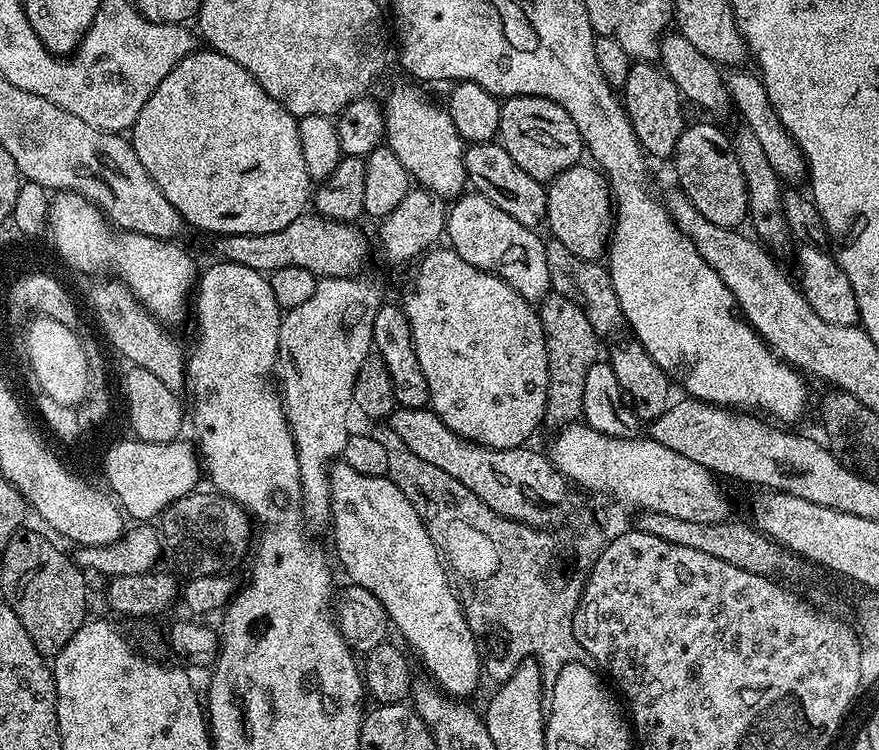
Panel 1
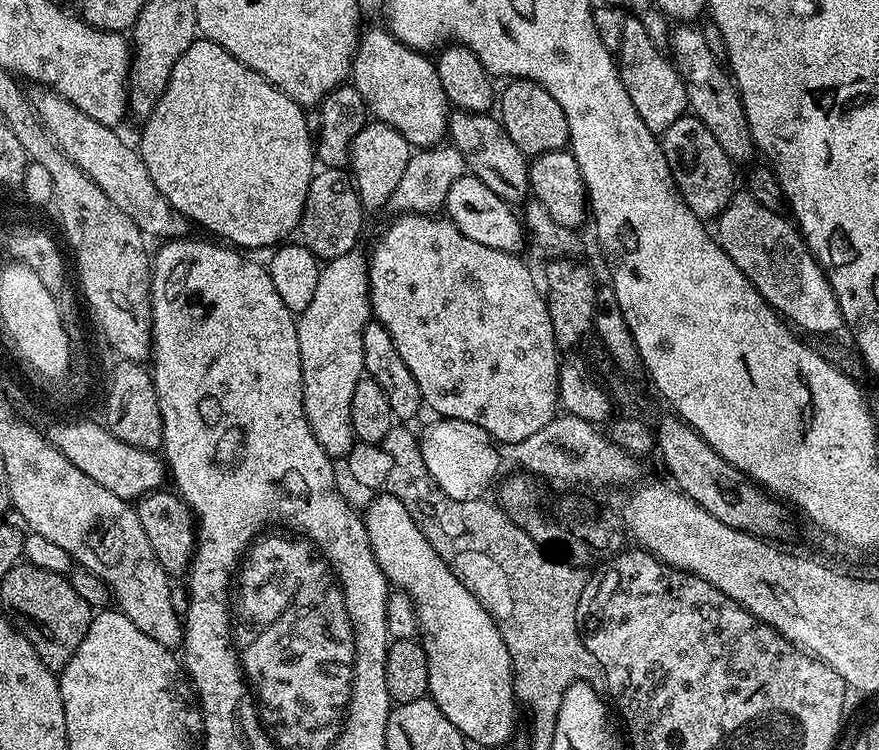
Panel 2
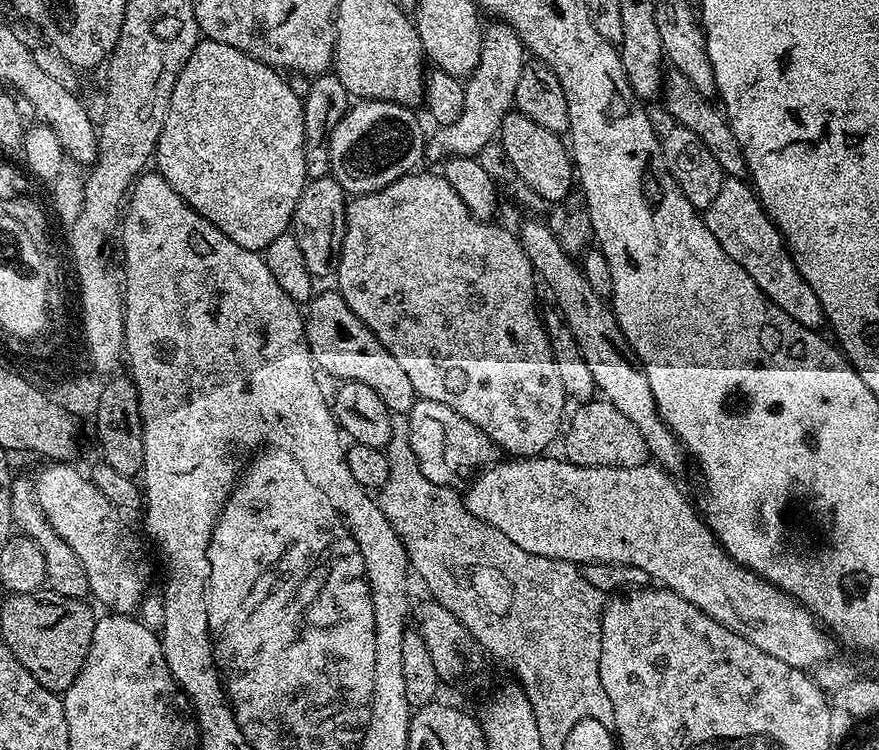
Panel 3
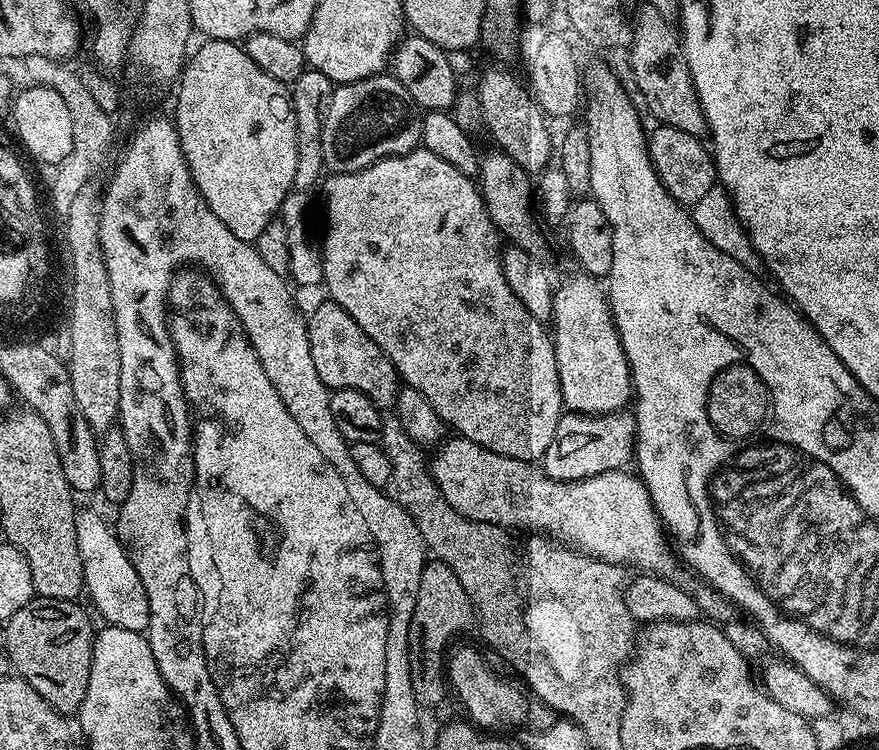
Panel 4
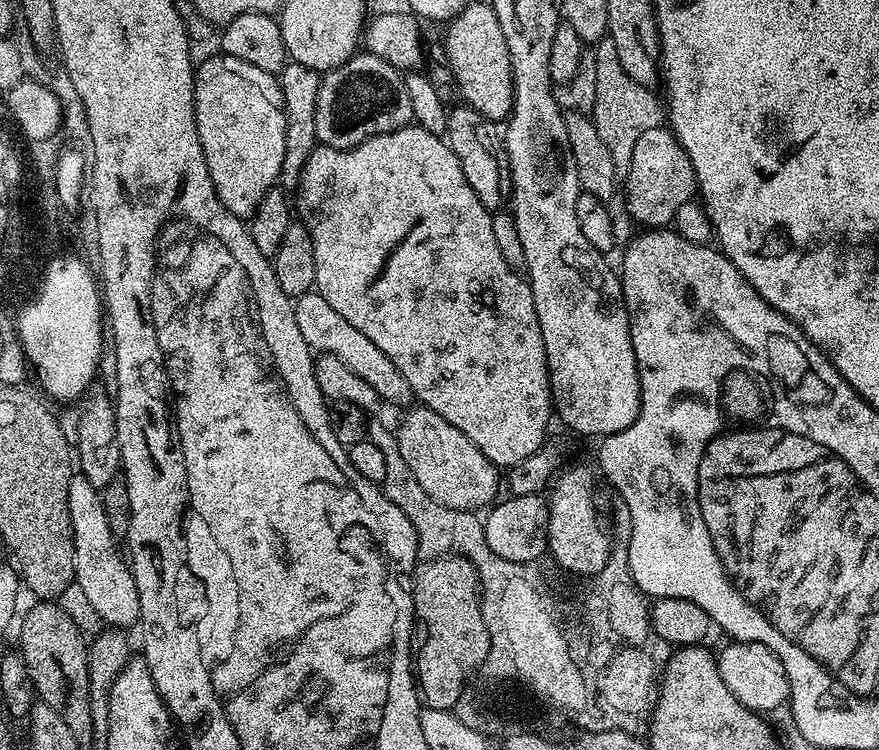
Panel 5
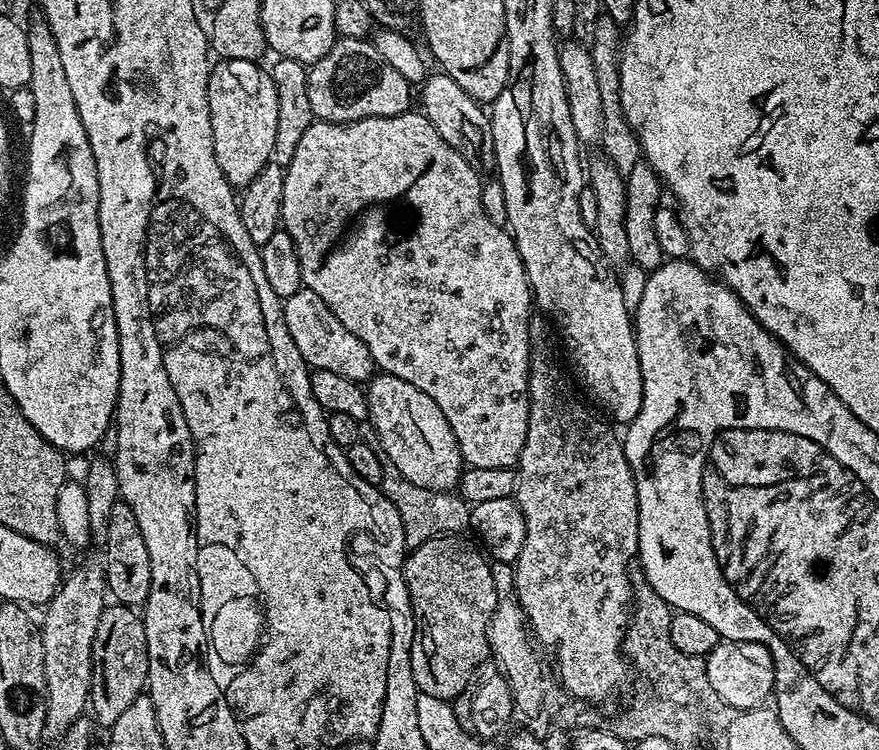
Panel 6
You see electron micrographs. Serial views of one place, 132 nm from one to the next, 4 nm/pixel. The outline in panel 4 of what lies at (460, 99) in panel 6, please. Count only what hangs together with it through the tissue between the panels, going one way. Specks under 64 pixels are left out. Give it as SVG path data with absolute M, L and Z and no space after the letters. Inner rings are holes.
M491 150L479 157L478 160L478 187L480 195L484 197L484 205L492 224L497 228L499 235L515 247L526 250L530 254L540 256L540 247L544 244L544 236L540 233L540 224L532 213L534 208L534 184L529 173L524 171L518 162L499 150Z

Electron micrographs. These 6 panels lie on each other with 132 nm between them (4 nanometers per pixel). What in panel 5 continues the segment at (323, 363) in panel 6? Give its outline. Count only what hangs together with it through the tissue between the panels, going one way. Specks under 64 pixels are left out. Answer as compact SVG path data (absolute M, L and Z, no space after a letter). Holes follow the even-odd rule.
M313 290L295 297L294 318L298 322L298 331L302 333L302 338L306 338L313 353L341 360L346 367L354 370L354 374L358 374L358 378L369 383L385 405L397 404L400 410L404 410L413 403L410 382L402 378L398 366L394 366L394 362L390 362L390 358L386 358L386 354L382 354L382 350L378 350L378 346L374 346L362 330L350 326L350 322L346 322L346 318L342 318L342 314L338 314L338 310L334 310L334 306L330 306L320 292Z

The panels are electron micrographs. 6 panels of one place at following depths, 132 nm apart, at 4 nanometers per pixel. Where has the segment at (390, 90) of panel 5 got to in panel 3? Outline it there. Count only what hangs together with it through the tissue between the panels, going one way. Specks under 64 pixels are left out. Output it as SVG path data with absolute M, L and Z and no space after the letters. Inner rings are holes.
M357 99L328 135L330 175L352 196L365 196L417 171L426 156L426 131L413 109L385 100Z

